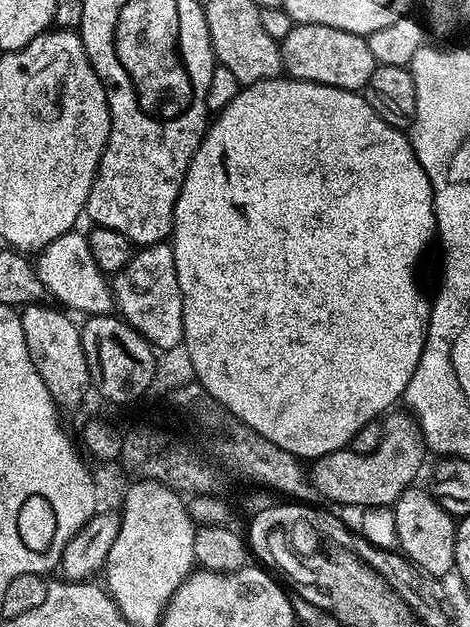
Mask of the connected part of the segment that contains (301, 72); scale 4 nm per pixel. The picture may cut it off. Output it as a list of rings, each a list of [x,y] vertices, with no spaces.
[[[296,24],[290,34],[279,41],[279,46],[280,63],[291,79],[334,86],[347,92],[360,92],[377,66],[365,37],[346,30],[334,30],[334,26]]]

